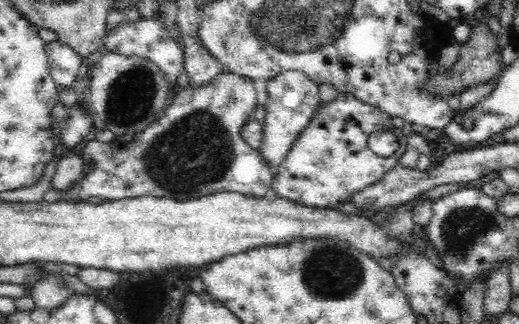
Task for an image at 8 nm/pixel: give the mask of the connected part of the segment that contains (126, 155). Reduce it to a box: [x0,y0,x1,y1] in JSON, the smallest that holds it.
[71,68,274,202]

